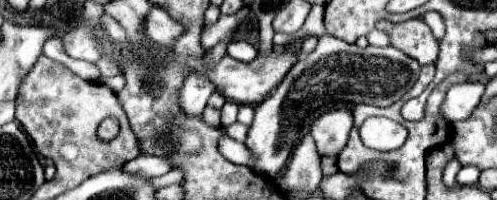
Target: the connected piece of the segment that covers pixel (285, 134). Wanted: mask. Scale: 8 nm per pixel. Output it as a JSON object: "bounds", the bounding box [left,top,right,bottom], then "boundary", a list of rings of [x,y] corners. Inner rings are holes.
{"bounds":[244,36,420,178],"boundary":[[[322,36],[316,50],[302,56],[284,76],[276,92],[256,106],[256,116],[244,142],[258,156],[256,170],[274,178],[286,166],[304,128],[308,128],[322,110],[336,104],[392,106],[416,84],[418,74],[420,64],[394,46],[358,48],[356,44],[346,44],[334,36]]]}

